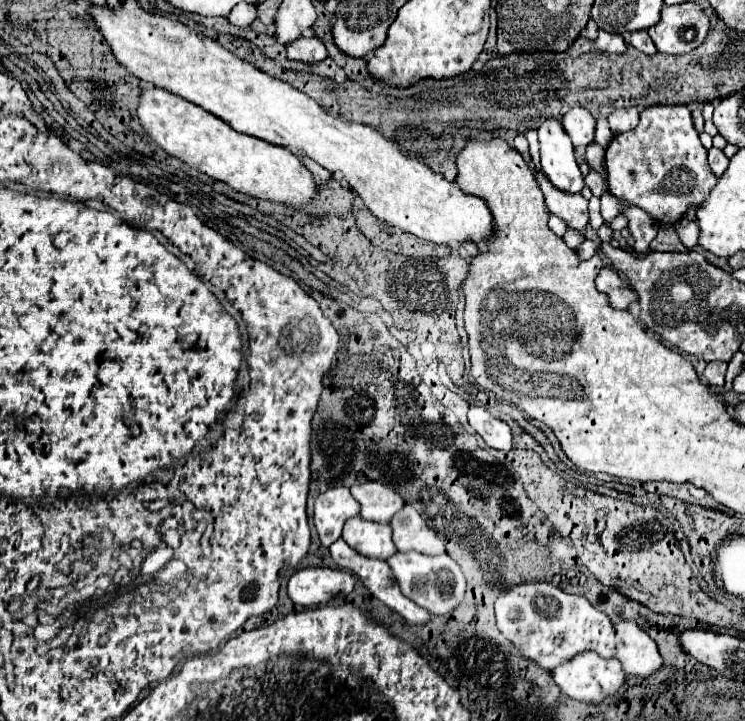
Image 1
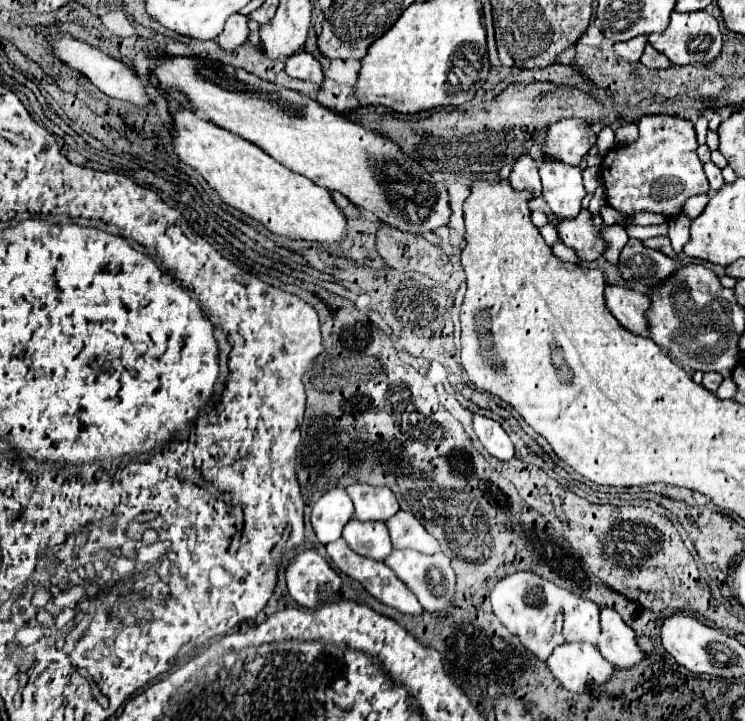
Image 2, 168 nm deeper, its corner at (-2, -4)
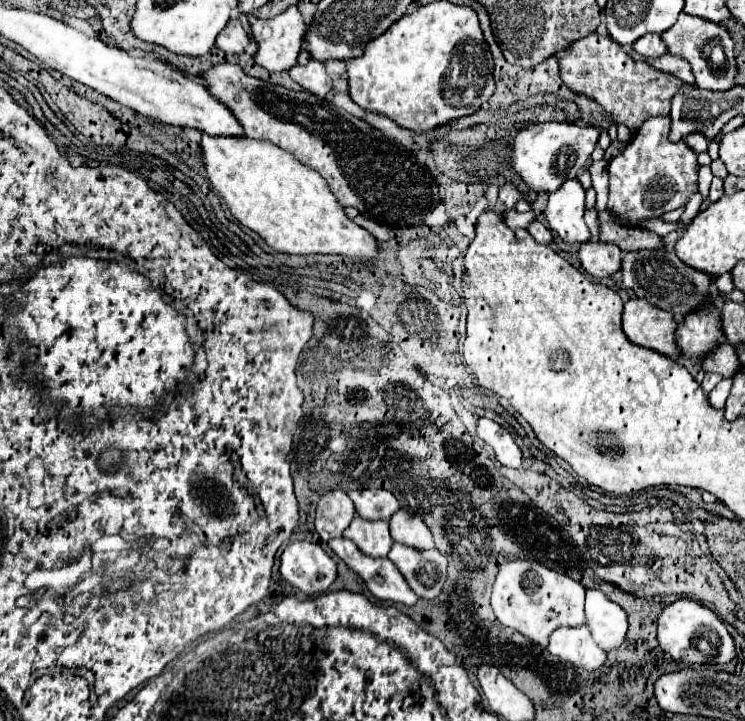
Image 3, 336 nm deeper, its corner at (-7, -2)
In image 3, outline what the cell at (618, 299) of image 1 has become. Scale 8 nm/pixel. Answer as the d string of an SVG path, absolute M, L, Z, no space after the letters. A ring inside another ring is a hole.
M630 299L624 305L622 327L626 337L640 347L648 347L668 357L678 357L678 345L674 345L674 315L658 307L646 305L642 299Z

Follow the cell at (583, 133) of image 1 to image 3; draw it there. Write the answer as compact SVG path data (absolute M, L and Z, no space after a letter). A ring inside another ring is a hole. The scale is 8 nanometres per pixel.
M572 123L528 125L514 137L512 169L520 175L530 191L552 193L554 189L560 189L566 179L578 177L578 171L586 165L596 147L598 135L598 127L576 127Z

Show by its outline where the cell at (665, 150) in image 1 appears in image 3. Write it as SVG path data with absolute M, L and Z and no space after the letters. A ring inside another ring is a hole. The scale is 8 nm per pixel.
M650 117L634 133L628 147L608 163L608 205L616 217L638 223L658 219L664 213L684 207L698 191L698 161L696 153L684 141L672 143L668 139L670 117Z

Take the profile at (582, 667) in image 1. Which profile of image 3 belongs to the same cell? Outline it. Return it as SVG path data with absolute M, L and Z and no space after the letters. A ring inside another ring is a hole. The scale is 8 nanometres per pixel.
M584 625L558 627L550 635L550 643L546 649L562 661L588 671L600 669L600 665L606 661L606 651L598 647L598 643L592 639L592 633Z

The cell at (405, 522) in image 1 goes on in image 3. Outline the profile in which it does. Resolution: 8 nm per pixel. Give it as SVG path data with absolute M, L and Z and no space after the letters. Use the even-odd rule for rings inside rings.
M400 509L398 513L394 513L394 517L390 517L390 535L396 543L410 545L414 549L434 547L430 529L424 525L424 521L418 515L408 513L406 509Z

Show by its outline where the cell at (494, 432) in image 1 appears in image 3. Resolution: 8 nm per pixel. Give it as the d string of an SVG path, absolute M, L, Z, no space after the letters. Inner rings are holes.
M482 417L478 421L478 437L482 441L486 441L494 449L496 459L502 465L516 467L516 465L522 463L522 451L520 451L520 447L514 443L512 435L502 425L498 425L496 421L492 421L488 417Z

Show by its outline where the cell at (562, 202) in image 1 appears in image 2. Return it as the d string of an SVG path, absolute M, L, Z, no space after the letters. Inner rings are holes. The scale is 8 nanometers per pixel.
M581 209L577 219L561 219L557 225L561 241L575 249L583 261L595 261L603 253L603 239L593 225L593 217L587 209Z

